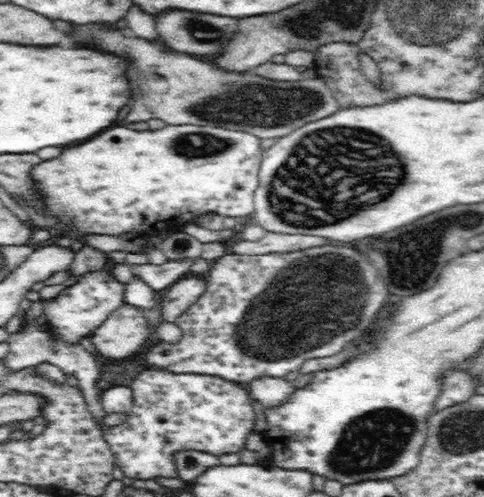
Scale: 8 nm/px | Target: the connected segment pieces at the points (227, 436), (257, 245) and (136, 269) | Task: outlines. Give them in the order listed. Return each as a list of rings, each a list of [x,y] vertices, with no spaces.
[[[165,369],[145,370],[134,378],[132,385],[130,386],[133,395],[134,407],[128,413],[128,418],[122,422],[122,424],[111,426],[104,432],[104,437],[111,445],[111,451],[114,453],[114,460],[116,466],[124,472],[124,476],[132,478],[132,480],[156,480],[156,478],[179,478],[175,454],[183,450],[196,450],[198,452],[204,452],[218,458],[226,455],[238,455],[244,450],[244,444],[246,444],[246,438],[248,434],[254,430],[254,422],[256,422],[256,414],[254,414],[254,408],[252,408],[252,402],[248,399],[248,391],[242,388],[242,383],[232,382],[226,378],[220,378],[214,374],[190,374],[189,371],[184,371],[182,374],[176,374]]]
[[[266,231],[266,234],[257,241],[236,241],[230,252],[245,255],[270,254],[272,252],[287,253],[316,246],[330,246],[332,242],[318,236],[292,236]]]
[[[186,257],[180,260],[168,260],[161,265],[148,263],[129,266],[131,272],[138,278],[146,281],[148,286],[151,286],[154,290],[164,292],[176,281],[190,276],[188,270],[192,268],[192,264],[196,264],[196,260],[192,257]]]

